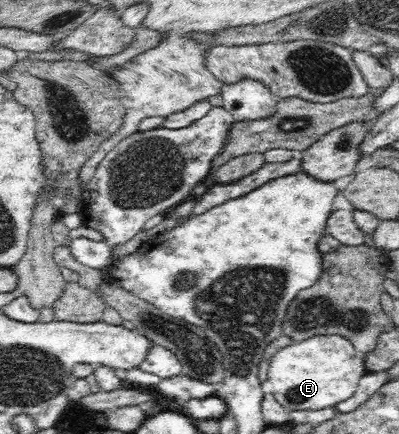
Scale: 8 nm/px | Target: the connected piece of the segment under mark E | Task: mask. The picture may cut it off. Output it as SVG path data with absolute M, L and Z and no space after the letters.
M340 335L310 337L302 343L284 347L272 356L267 371L272 395L290 411L316 411L346 401L354 395L360 377L368 373L365 358L356 357L350 340Z

